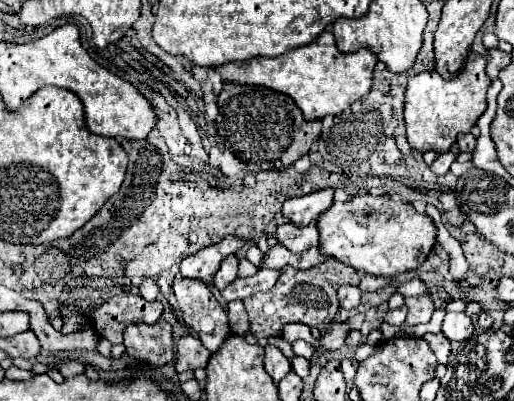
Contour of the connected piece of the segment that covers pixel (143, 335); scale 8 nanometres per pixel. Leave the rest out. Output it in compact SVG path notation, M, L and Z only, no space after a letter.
M159 319L155 325L135 323L125 327L123 345L125 353L137 361L145 361L157 367L173 361L171 325L163 319Z

